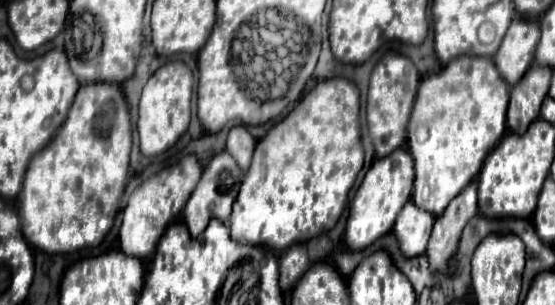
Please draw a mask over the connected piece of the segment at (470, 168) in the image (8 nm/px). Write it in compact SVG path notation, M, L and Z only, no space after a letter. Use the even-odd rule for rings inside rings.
M461 55L453 59L443 71L429 75L421 81L415 105L407 127L409 153L415 161L415 187L413 203L433 215L441 215L445 205L479 173L483 159L505 135L505 113L509 103L509 85L499 75L493 59Z

